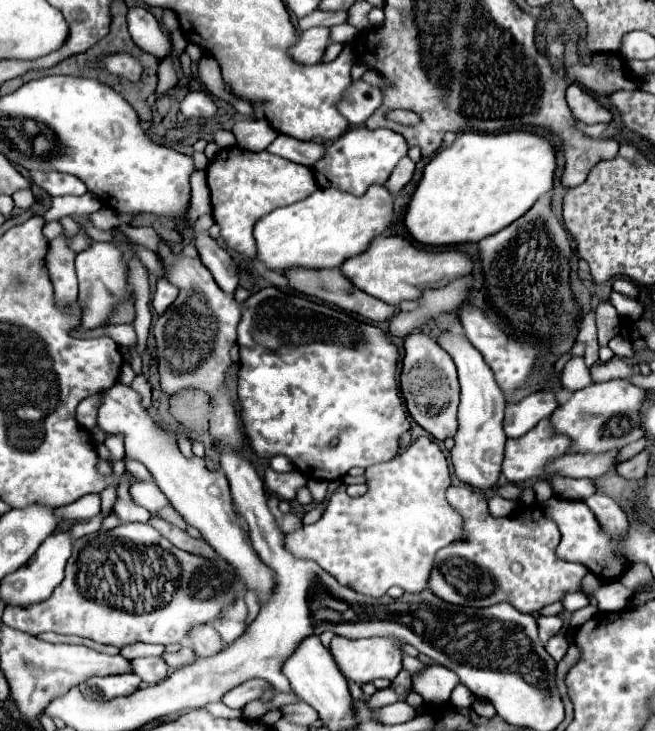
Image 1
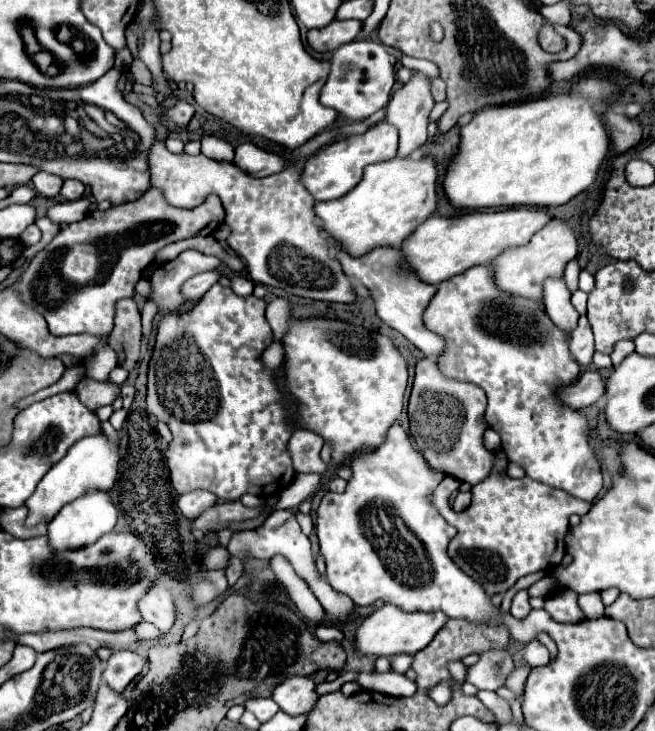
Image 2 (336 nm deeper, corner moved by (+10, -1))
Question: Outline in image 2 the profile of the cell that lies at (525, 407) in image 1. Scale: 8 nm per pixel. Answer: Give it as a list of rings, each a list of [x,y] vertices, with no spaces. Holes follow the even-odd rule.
[[[588,370],[578,378],[578,382],[560,392],[560,400],[570,408],[584,410],[586,406],[596,404],[604,396],[604,384],[606,380],[598,370]]]

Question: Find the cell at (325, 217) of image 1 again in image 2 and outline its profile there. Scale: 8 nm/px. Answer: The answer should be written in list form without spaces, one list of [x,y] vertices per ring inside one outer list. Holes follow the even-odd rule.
[[[426,156],[420,160],[392,158],[370,164],[364,168],[362,180],[342,198],[332,202],[316,202],[314,212],[322,220],[324,232],[340,240],[346,252],[352,256],[362,256],[368,248],[378,244],[400,246],[426,218],[430,218],[438,204],[438,170],[436,160]]]

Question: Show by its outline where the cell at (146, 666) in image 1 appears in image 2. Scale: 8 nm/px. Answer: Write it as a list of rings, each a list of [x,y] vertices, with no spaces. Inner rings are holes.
[[[116,650],[106,662],[102,678],[106,680],[106,684],[114,692],[122,694],[124,688],[140,674],[142,668],[144,668],[144,660],[136,652],[132,652],[132,650]]]

